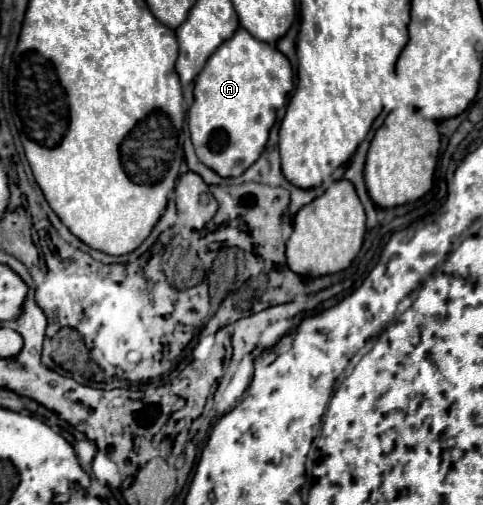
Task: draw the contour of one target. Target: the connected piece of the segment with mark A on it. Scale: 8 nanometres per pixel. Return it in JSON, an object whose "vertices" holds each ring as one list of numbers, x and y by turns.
{"vertices":[[243,27,235,31,205,63,195,79,195,101,189,109,189,131,201,163,221,177,239,177,265,149,277,109,293,89,293,71,287,57,269,43,261,43]]}

